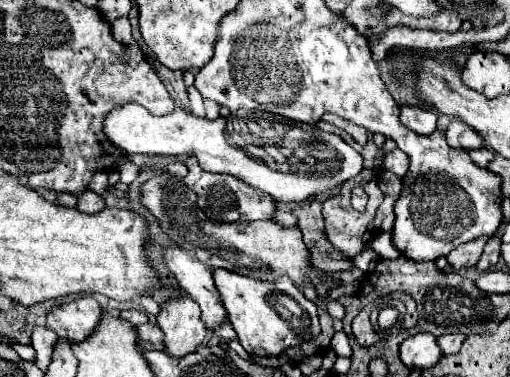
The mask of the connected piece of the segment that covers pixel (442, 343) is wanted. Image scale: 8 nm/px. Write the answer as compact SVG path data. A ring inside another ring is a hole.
M457 333L457 335L443 335L443 337L437 339L437 343L439 343L439 347L441 347L441 351L443 351L445 355L455 355L455 353L459 353L463 339L465 339L463 333Z

